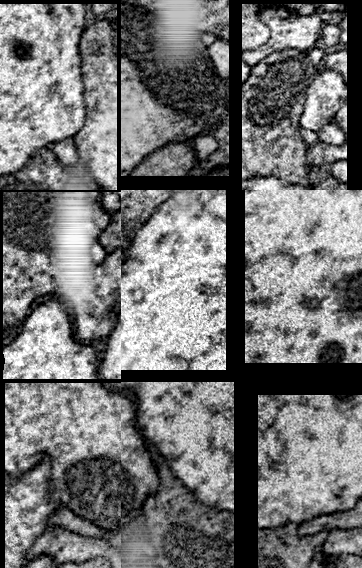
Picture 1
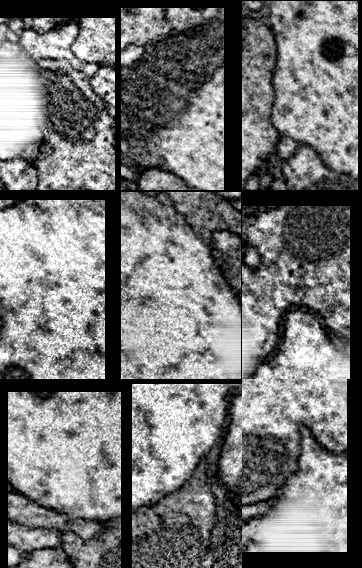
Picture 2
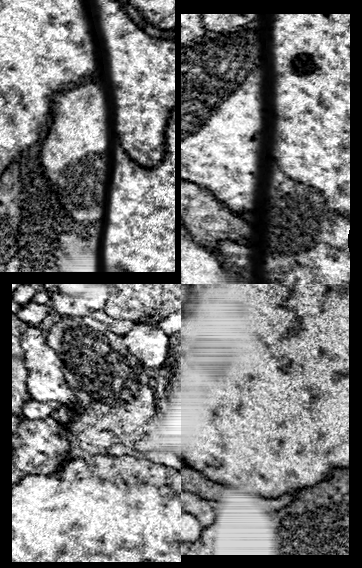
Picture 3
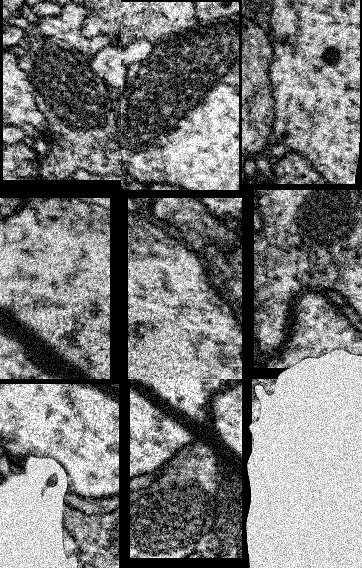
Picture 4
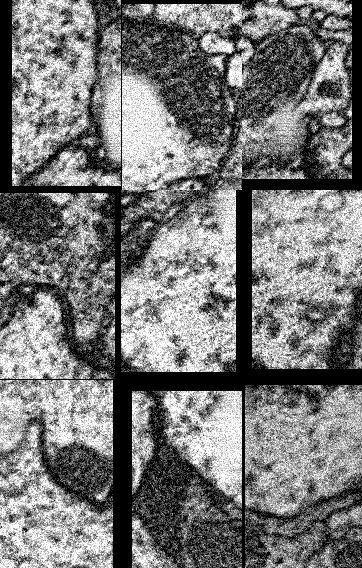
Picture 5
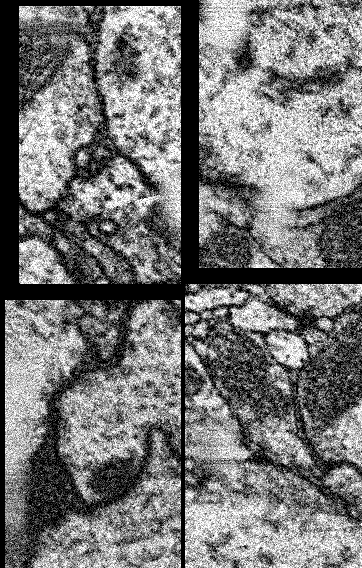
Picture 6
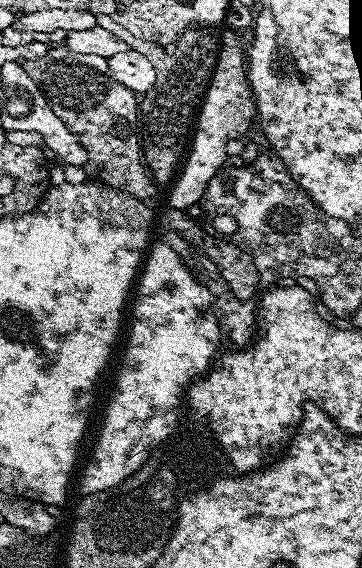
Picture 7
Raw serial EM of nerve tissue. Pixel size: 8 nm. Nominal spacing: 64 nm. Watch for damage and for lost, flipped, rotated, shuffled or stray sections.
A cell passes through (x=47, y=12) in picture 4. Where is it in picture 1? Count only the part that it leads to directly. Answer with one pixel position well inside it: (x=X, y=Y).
(x=301, y=8)

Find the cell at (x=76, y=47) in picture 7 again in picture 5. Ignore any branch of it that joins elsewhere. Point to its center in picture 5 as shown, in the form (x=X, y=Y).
(x=269, y=17)

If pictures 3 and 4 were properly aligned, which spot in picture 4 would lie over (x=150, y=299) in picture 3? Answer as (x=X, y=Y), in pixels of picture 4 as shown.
(x=118, y=20)

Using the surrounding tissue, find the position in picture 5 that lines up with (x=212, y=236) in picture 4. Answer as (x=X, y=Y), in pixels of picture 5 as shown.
(x=141, y=209)

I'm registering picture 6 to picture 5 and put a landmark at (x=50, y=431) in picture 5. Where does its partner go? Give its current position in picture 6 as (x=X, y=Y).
(x=141, y=443)

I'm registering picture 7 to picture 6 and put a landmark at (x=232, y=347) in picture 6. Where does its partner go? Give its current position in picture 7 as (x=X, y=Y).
(x=68, y=71)

